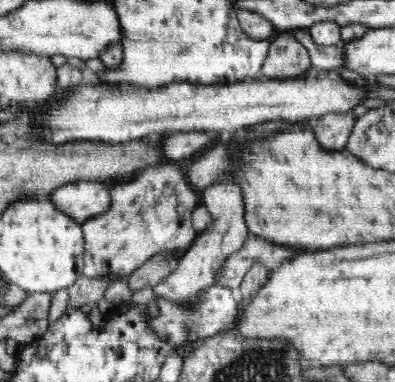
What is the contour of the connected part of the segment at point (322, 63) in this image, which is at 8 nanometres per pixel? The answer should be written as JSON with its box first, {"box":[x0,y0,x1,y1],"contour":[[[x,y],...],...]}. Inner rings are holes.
{"box":[284,29,345,71],"contour":[[[302,29],[297,31],[284,32],[285,34],[294,34],[298,42],[304,44],[311,58],[311,64],[318,70],[334,71],[343,67],[345,61],[344,46],[317,46],[313,39],[308,36],[308,30]]]}

